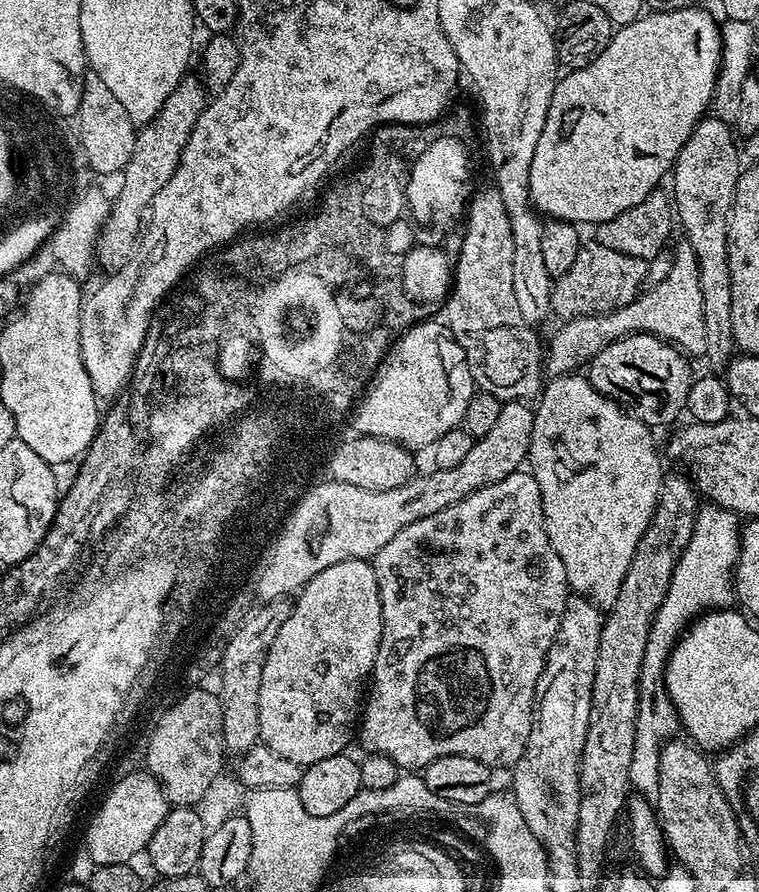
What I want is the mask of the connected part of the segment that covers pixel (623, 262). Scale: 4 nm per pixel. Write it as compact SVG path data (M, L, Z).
M595 242L585 243L578 258L571 263L570 270L555 277L550 300L551 313L563 322L576 317L604 315L628 305L645 287L647 268L647 263L638 258L618 254L618 250L610 250L608 246Z

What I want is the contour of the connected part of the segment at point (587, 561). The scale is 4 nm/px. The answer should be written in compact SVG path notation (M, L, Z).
M569 374L567 376L557 376L549 379L543 390L541 391L538 402L541 402L539 406L535 407L533 413L532 420L532 430L531 430L531 442L530 442L530 450L528 451L527 463L532 475L535 478L535 481L538 482L539 492L542 496L542 506L543 506L543 520L544 525L546 526L547 537L550 538L552 549L555 550L555 553L562 559L562 564L565 567L566 578L568 582L569 589L576 593L577 595L585 596L599 609L601 610L609 610L611 606L616 602L616 597L618 597L618 592L620 592L620 586L622 586L622 580L630 566L630 562L635 554L635 550L638 546L638 542L640 542L644 532L646 532L646 528L648 528L651 518L655 512L655 508L657 506L657 500L659 500L659 494L662 488L662 478L664 475L664 468L662 468L662 464L660 462L660 458L658 456L658 452L656 450L656 444L654 442L654 438L651 434L653 432L649 425L644 424L641 420L637 419L636 416L632 415L630 412L623 409L616 401L610 399L608 396L604 396L600 391L596 390L592 383L587 380L587 377L582 374Z

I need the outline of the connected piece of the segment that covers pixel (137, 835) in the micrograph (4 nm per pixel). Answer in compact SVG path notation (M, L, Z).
M128 770L121 780L104 796L104 801L96 808L88 829L84 832L83 847L96 866L110 863L127 864L147 849L150 838L154 838L154 830L162 826L162 818L170 810L168 800L160 784L147 770Z

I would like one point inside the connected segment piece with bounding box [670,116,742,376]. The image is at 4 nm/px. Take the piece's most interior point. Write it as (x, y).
(704, 176)

